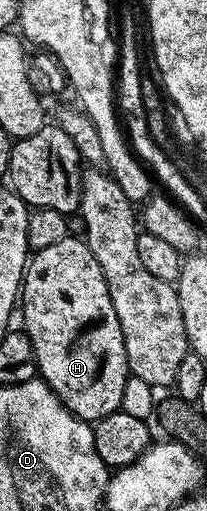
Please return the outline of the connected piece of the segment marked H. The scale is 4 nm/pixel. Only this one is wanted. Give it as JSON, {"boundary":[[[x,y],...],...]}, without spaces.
{"boundary":[[[68,235],[34,252],[23,275],[21,313],[22,309],[22,328],[31,340],[38,376],[57,394],[65,408],[88,423],[122,410],[129,376],[125,339],[121,335],[121,323],[117,323],[117,311],[113,311],[105,275],[101,275],[101,267],[82,236]]]}

